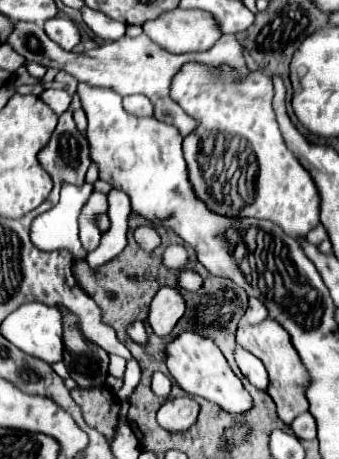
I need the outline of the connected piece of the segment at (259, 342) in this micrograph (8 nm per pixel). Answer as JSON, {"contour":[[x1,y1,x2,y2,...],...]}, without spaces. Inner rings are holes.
{"contour":[[268,318,266,322,262,322,258,326,248,326,248,324,238,326,236,344,264,362,264,366,266,366,266,370,270,374,270,390,268,390,268,394,276,402,278,416,280,416,280,420,284,424,290,424,298,414,308,410,304,390,306,390,306,382,310,382,310,376,306,374,306,368,302,366,302,360,300,360,298,352,294,350,288,332,276,320]]}

